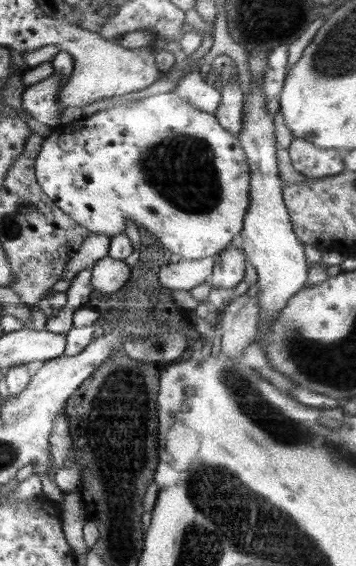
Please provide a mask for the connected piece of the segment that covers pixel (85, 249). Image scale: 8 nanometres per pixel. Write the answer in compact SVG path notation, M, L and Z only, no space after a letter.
M89 233L76 254L70 258L61 279L68 281L82 270L88 269L91 271L100 259L108 256L110 242L109 235Z

